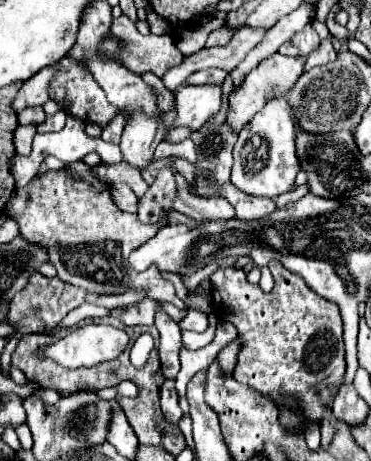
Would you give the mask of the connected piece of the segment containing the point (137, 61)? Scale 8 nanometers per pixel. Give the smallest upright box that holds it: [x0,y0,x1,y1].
[111,16,183,76]

